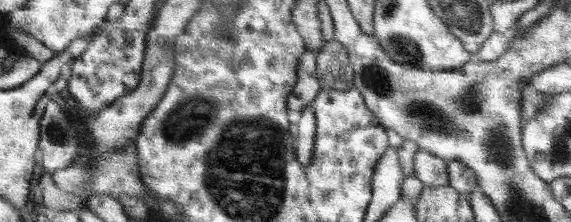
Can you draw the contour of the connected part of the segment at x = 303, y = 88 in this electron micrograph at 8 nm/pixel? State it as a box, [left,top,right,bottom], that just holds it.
[287,50,320,113]

